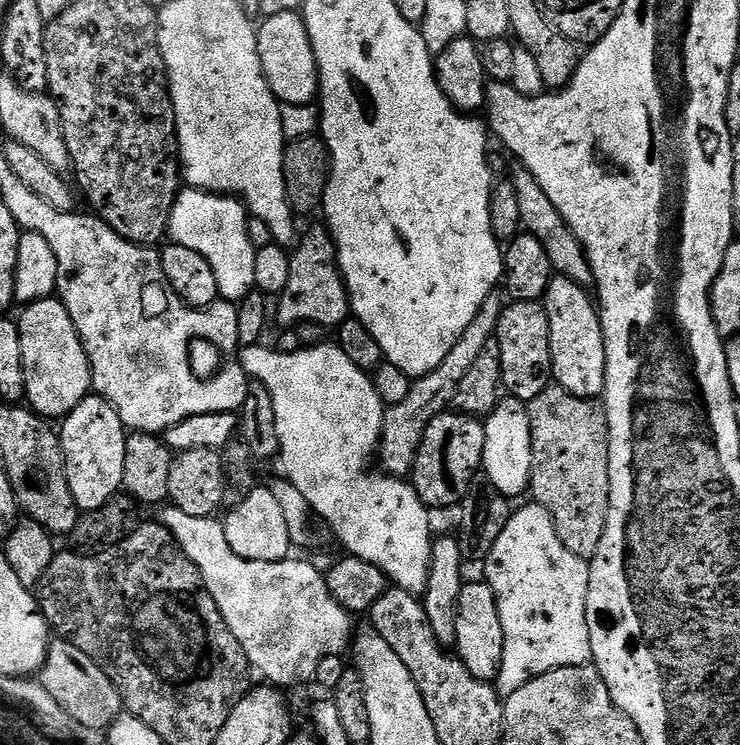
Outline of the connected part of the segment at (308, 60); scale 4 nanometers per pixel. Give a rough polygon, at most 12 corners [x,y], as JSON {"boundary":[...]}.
{"boundary":[[299,11],[259,25],[258,58],[281,105],[311,105],[318,62]]}

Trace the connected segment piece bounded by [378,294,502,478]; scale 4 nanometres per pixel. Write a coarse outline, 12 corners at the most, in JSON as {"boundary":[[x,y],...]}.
{"boundary":[[502,301],[482,302],[442,366],[384,410],[378,464],[408,478],[434,418],[493,343]]}

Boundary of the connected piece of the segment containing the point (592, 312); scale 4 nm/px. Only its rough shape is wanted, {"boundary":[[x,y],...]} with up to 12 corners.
{"boundary":[[553,275],[542,303],[555,383],[603,397],[606,346],[593,297]]}

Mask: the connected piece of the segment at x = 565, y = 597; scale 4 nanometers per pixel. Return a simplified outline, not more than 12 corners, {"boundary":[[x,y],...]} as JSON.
{"boundary":[[541,504],[483,561],[501,697],[589,663],[588,564]]}

